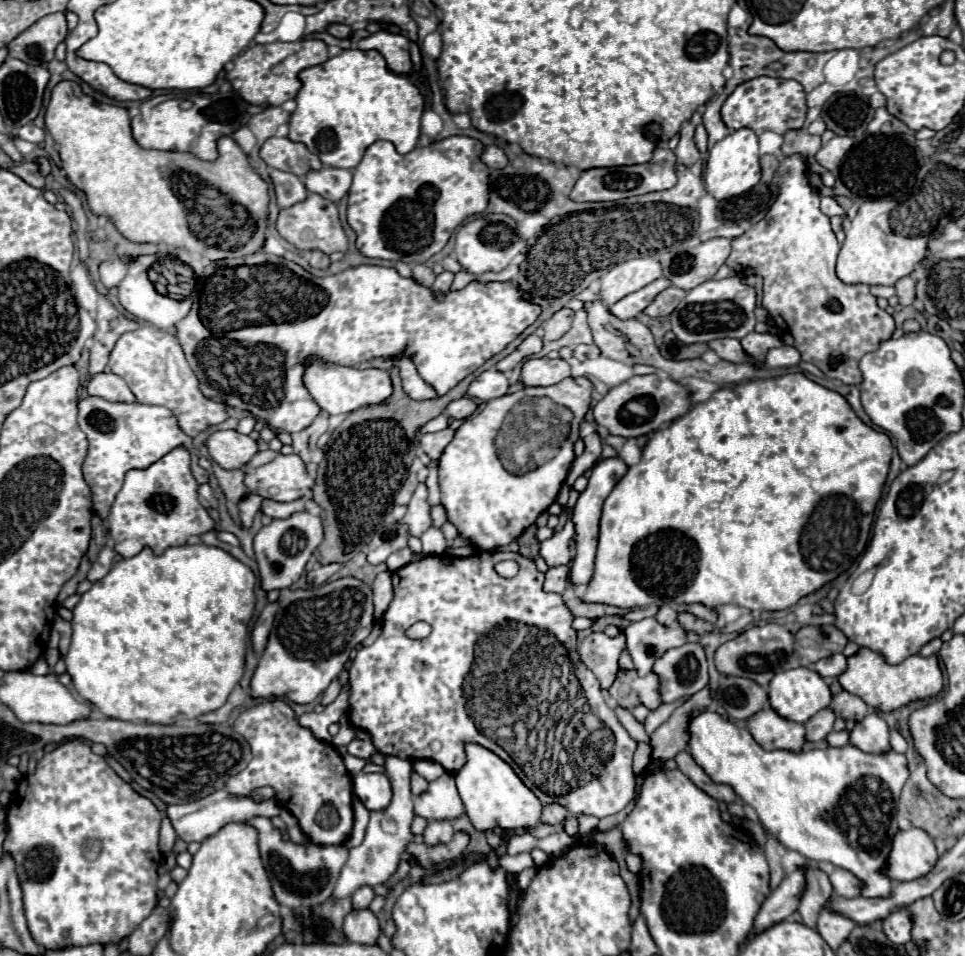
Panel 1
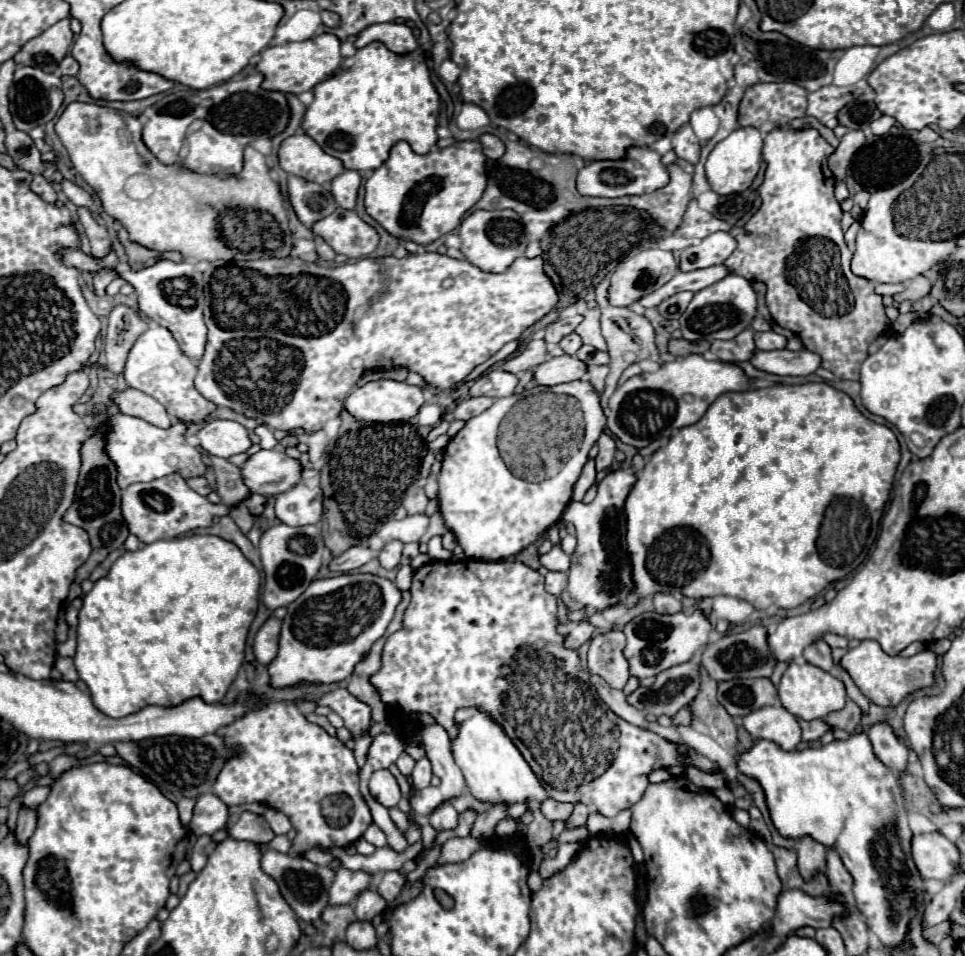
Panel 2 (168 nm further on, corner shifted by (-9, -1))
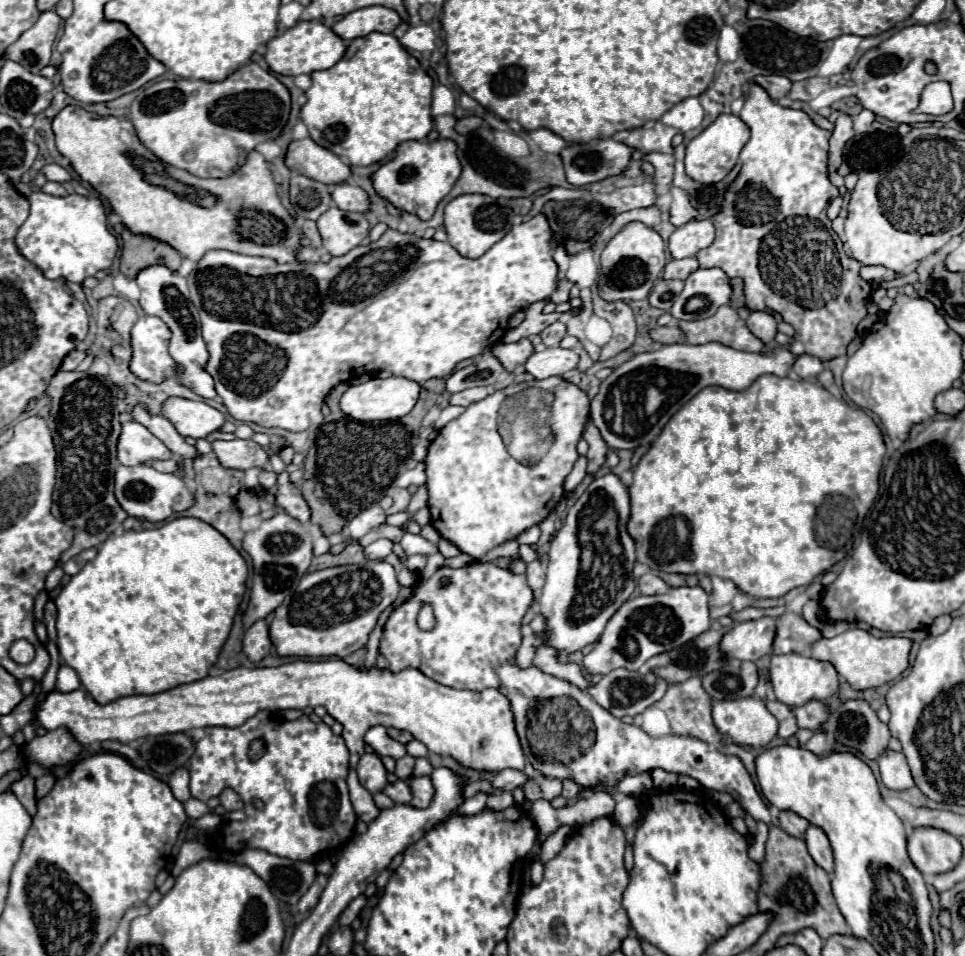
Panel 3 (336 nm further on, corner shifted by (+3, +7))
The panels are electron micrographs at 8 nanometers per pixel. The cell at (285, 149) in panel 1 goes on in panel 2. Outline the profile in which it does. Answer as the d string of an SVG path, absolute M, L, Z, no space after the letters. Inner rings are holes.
M290 136L278 150L280 166L288 174L300 176L308 182L324 184L344 172L344 164L326 154L310 136Z

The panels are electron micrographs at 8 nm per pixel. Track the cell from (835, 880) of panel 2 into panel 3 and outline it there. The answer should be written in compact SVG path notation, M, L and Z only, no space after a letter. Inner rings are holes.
M810 826L804 834L804 842L808 846L810 856L816 860L816 864L820 864L820 868L824 868L828 874L832 874L834 872L834 858L832 858L832 848L830 848L826 834L820 828Z

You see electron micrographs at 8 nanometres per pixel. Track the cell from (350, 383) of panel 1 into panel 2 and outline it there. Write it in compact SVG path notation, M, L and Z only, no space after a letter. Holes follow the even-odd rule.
M376 380L356 388L346 398L344 408L362 422L406 422L418 414L424 402L426 398L420 386L410 386L406 382L396 382L396 380Z

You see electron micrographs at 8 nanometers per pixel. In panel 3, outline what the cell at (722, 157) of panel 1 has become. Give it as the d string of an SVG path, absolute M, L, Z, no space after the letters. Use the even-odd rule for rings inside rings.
M720 114L704 132L700 132L686 146L686 174L700 184L716 184L736 166L740 150L748 142L748 126L734 114Z

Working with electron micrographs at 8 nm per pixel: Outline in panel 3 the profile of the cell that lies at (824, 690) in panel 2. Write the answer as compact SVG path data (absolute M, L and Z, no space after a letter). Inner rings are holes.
M772 654L770 656L770 682L774 686L776 700L798 708L810 700L828 700L838 692L838 674L832 664L808 658L804 654Z

